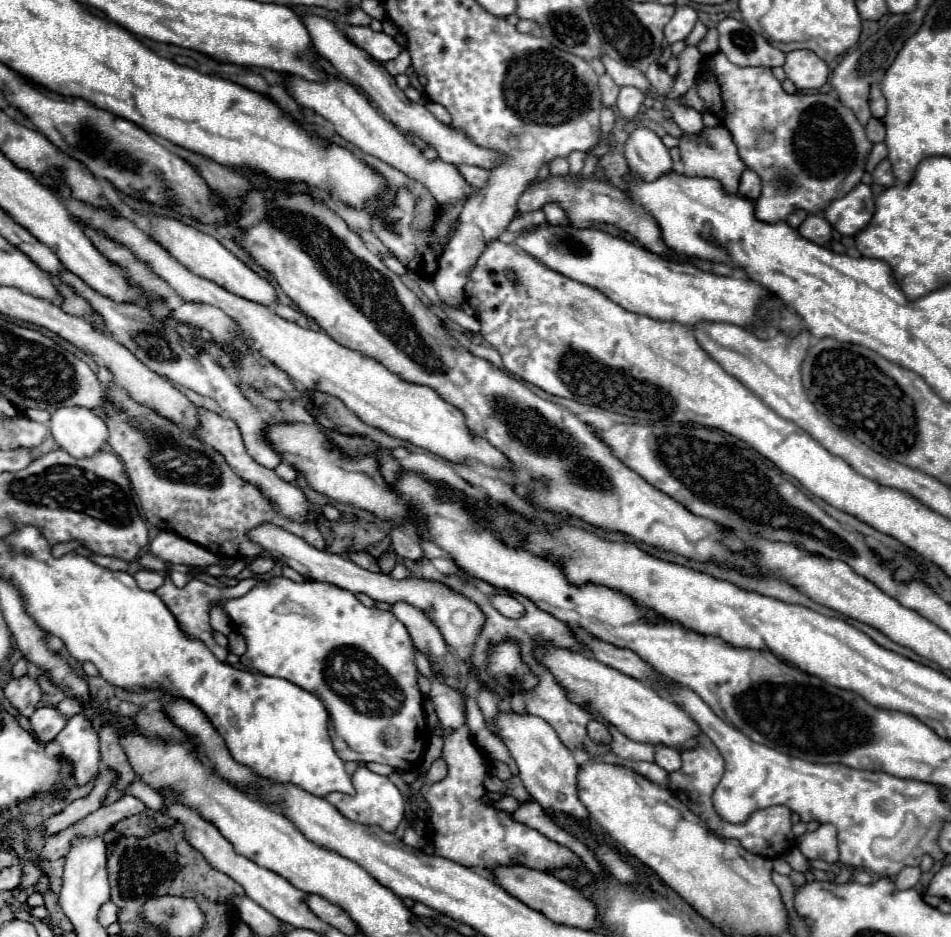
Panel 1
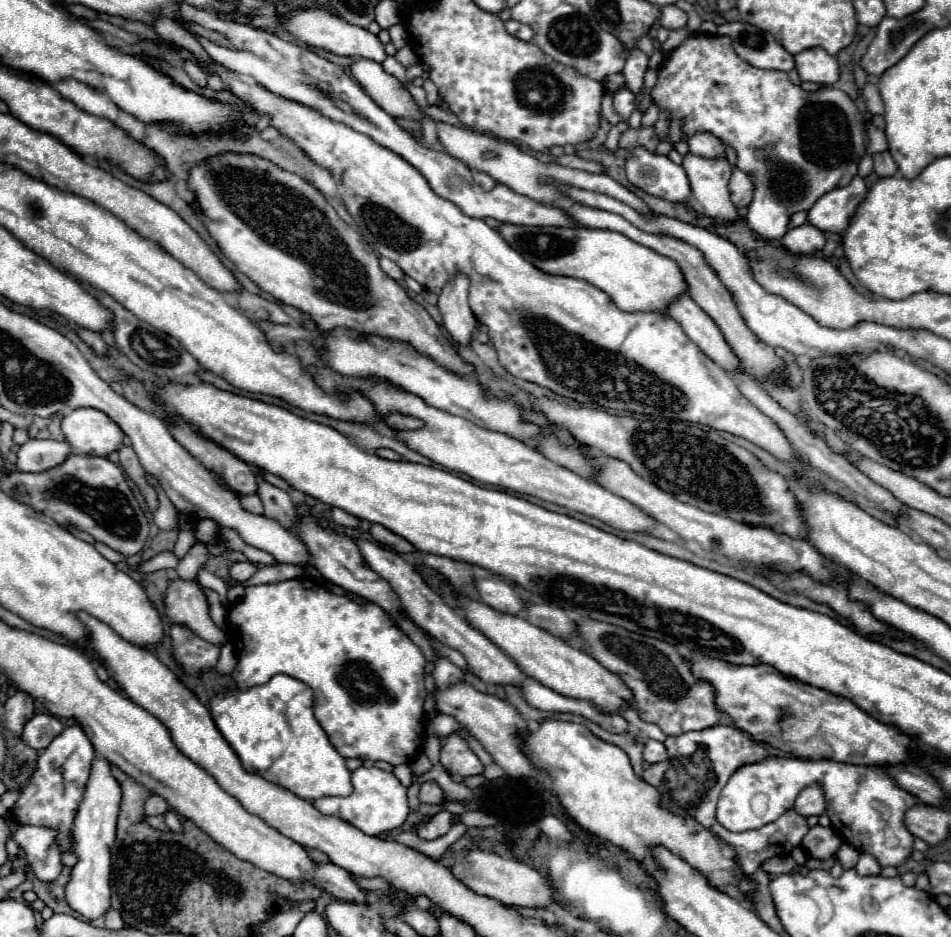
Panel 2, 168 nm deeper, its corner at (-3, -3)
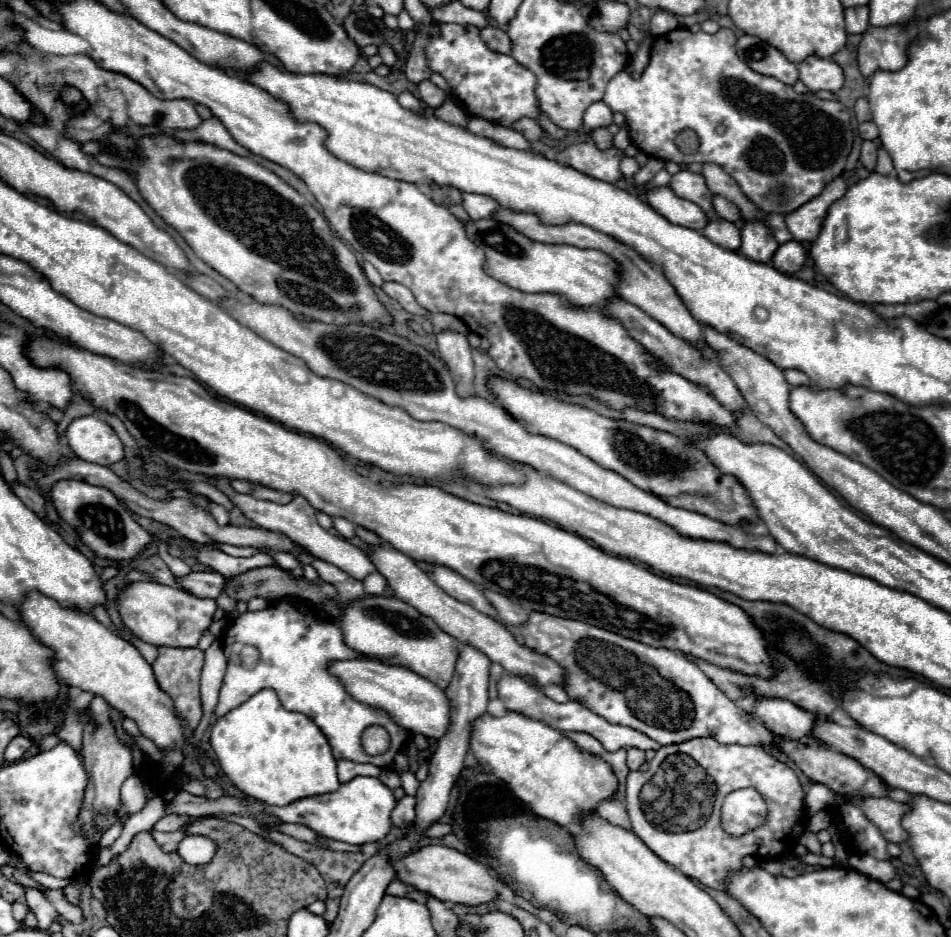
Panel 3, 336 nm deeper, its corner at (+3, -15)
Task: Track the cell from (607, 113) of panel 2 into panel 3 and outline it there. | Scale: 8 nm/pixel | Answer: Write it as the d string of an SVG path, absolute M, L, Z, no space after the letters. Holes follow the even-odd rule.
M596 128L592 130L592 140L600 150L608 150L612 148L612 134L608 128Z

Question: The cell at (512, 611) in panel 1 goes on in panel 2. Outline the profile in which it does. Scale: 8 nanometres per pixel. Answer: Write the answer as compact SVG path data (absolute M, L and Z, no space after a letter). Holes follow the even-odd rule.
M478 578L476 582L476 590L480 594L480 600L486 602L488 606L492 606L494 610L506 612L506 614L520 614L524 604L522 600L516 596L516 592L512 590L512 586L508 586L502 580L488 580L488 578Z

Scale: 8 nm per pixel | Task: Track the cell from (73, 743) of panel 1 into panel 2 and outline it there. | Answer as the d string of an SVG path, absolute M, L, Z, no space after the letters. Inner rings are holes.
M68 726L62 734L58 734L52 744L38 756L36 772L28 778L28 784L22 788L14 808L12 818L18 824L46 826L56 830L56 844L60 852L70 852L74 848L72 840L72 820L76 808L82 800L84 784L90 774L90 766L94 760L94 746L86 738L80 726Z

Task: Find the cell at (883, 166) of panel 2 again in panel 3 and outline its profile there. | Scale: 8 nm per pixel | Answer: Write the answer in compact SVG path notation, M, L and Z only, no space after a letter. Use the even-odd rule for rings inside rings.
M864 142L862 144L860 162L864 164L864 168L868 172L874 172L874 168L876 168L876 146L874 146L874 142Z

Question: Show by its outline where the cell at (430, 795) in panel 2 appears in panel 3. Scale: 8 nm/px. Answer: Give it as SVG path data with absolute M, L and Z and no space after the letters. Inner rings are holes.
M404 796L398 800L394 812L392 812L392 822L394 826L410 826L416 816L416 798L414 796Z

